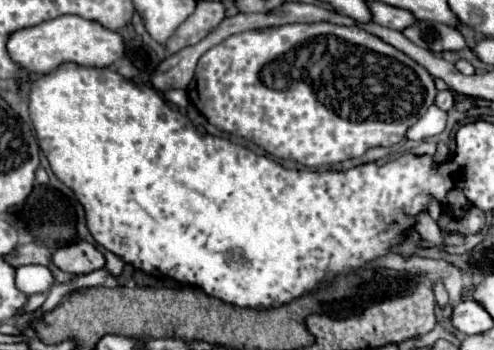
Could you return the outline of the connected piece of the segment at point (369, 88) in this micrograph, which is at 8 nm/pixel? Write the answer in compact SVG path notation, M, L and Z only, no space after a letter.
M294 23L294 25L282 25L282 27L244 31L238 35L230 35L222 43L214 45L210 51L206 51L200 57L194 79L188 85L188 95L190 95L192 103L196 105L196 109L220 131L234 133L248 141L254 141L258 147L262 147L264 151L268 151L270 155L274 155L278 159L294 159L306 167L320 167L320 165L334 165L334 163L346 161L350 157L360 157L370 147L380 147L380 145L388 147L388 145L394 145L400 139L404 139L406 129L410 125L414 125L434 103L436 85L434 85L432 75L422 65L418 65L402 51L394 49L392 45L384 43L376 35L366 33L360 27L340 27L340 25L330 25L330 23L312 23L312 25Z

